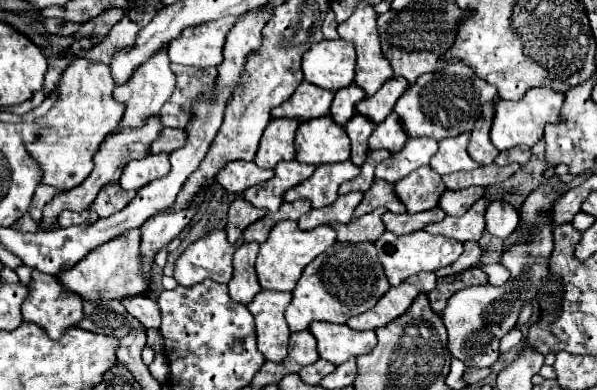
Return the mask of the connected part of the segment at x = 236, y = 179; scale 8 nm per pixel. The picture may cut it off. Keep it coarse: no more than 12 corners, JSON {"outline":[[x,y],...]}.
{"outline":[[232,161],[216,181],[242,195],[248,187],[268,181],[272,169],[254,161]]}

